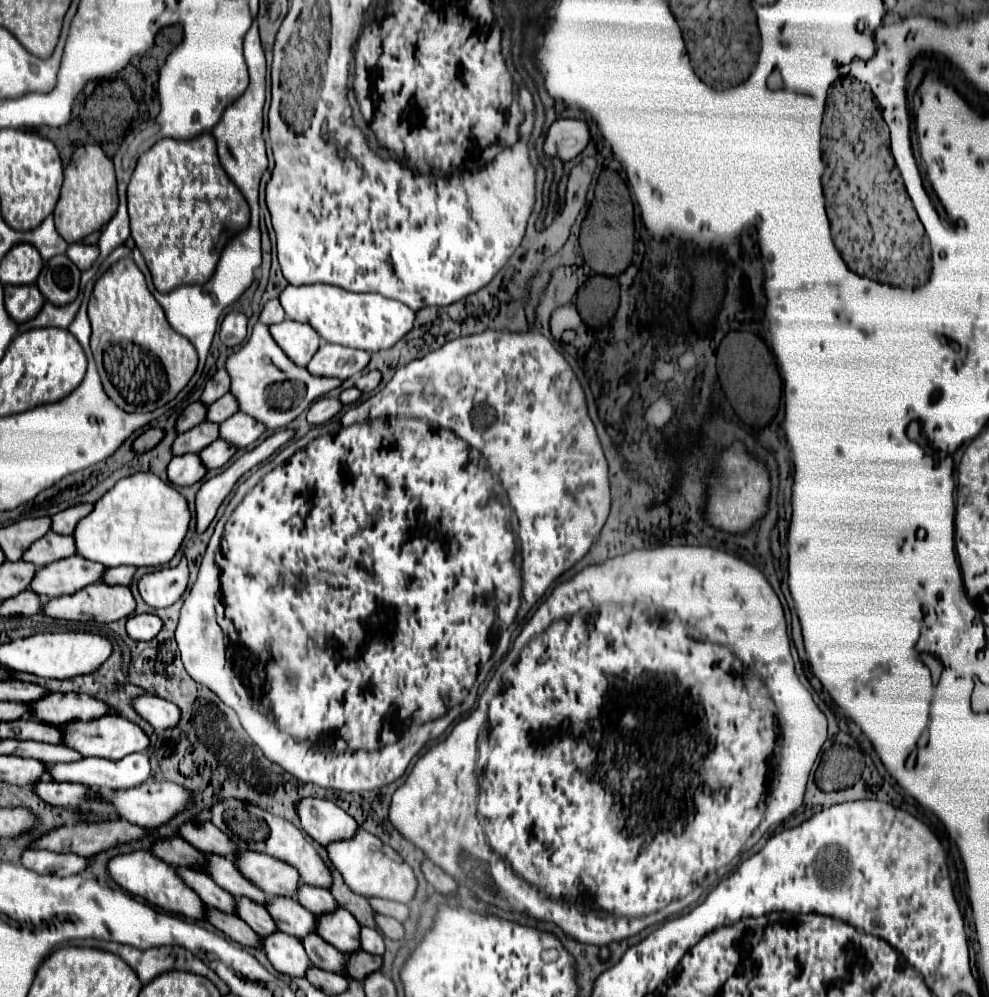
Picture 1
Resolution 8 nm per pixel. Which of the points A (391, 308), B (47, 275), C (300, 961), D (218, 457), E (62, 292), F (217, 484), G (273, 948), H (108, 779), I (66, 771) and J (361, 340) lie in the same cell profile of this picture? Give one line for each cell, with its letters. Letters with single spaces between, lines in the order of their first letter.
A J
B E
C G
D
F
H I

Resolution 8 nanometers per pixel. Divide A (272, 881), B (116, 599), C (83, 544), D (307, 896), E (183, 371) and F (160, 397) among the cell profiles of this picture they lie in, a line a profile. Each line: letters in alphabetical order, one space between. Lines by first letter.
A
B
C
D
E F

